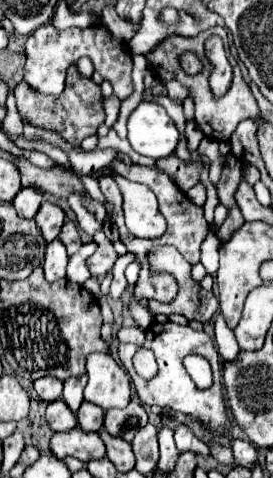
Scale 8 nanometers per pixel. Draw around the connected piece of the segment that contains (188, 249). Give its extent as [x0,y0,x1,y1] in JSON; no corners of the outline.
[111,160,209,264]

